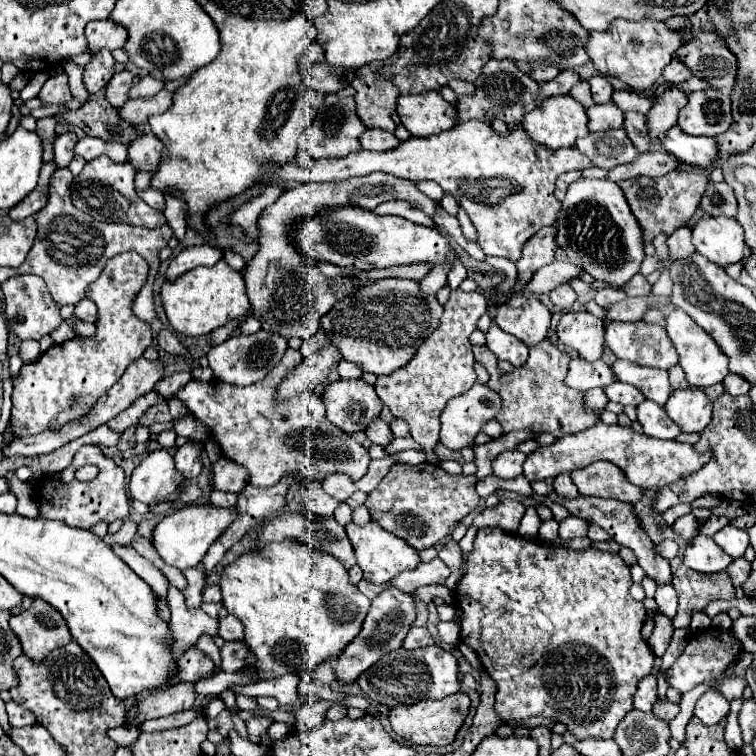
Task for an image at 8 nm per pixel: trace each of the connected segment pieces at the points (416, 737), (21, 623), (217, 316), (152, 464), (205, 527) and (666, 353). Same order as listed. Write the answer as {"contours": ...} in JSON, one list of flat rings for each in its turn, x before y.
{"contours":[[[454,693,450,697,444,697,440,701,418,701,414,705,400,705,400,707,392,707,388,719,392,729,412,741,414,745,432,745,432,747,442,747,442,745,450,745,458,733,458,729,462,727,466,715,470,709,470,697,466,693]],[[34,597,32,607,10,617,8,623,20,639,24,653,28,653,34,661,40,661,52,649,72,641,70,629,60,611,40,597]],[[224,259,214,267,196,267,184,273,176,283,166,281,162,287,162,301,170,325,184,335,200,337,214,329,238,319,250,311,250,299,246,295,246,285,240,271,234,271]],[[166,449,148,453,142,463,132,471,130,495,146,505,168,501,180,485,184,475,174,465,174,455]],[[190,505,184,509,178,509,170,515,166,515,152,533,152,545,158,551,160,559,180,571,196,567,202,557,206,555,208,547,224,533,224,529,232,523,232,517,236,517,236,509,218,509,214,505]],[[606,321,606,347,618,357,636,365,670,369,678,363,676,349,666,335,666,329,650,323,624,325,620,321]]]}

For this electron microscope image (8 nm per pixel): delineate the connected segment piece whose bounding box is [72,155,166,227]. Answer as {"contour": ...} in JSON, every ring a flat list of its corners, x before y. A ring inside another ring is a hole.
{"contour":[[102,155,96,161,86,163,82,173,72,183,72,201,78,209,90,213,96,221,106,223,130,223,140,227,162,227,166,225,164,213,148,207,140,201,138,193,134,191,134,175,130,163,114,163,110,157]]}

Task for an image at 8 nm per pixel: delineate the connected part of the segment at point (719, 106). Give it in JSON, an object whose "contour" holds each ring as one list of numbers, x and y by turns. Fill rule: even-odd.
{"contour":[[718,89,696,91,688,95,688,105,680,111,678,125,688,135,716,137,732,123,730,97]]}

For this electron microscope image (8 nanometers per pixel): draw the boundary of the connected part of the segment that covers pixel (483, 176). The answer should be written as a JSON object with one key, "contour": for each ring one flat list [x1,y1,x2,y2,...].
{"contour":[[472,119,466,123,458,123,456,129,448,133,440,133,436,137,410,137,408,141,402,141,396,149,388,153,372,153,372,151,360,151,352,153,352,157,344,157,342,161,314,161,310,169,302,169,300,165,292,163,280,169,280,179,294,179,294,181,344,181,350,177,370,175,374,171,390,173,394,177,404,177,410,181,436,181,446,193,454,195,458,205,466,209,470,215,470,221,476,227,476,241,484,249,486,255,494,257,506,257,510,261,518,261,522,255,524,243,536,235,542,227,554,225,556,217,562,209,562,203,554,197,554,183,556,179,566,171,584,171,590,169,592,161,584,157,576,147,568,149,550,149,546,145,536,143,524,129,512,129,508,135,498,135,488,123]]}

